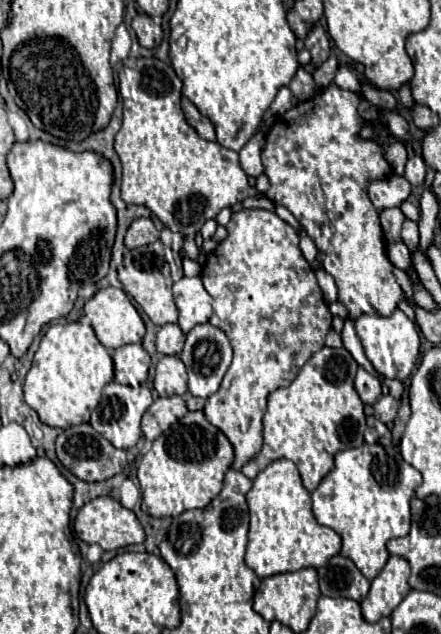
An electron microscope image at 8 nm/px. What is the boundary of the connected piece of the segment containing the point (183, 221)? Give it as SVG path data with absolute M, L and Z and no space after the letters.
M138 59L136 67L124 67L118 77L124 119L116 133L114 151L122 161L122 199L148 207L168 229L182 233L186 243L194 243L196 233L208 219L252 193L238 153L200 139L186 123L180 109L182 81L170 61Z

